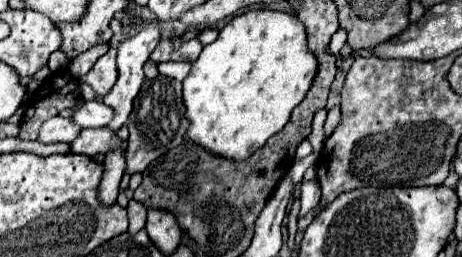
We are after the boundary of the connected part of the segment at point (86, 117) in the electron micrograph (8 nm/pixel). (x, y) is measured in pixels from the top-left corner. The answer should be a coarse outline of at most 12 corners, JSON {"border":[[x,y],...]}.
{"border":[[84,101],[70,115],[78,127],[104,127],[112,109]]}

